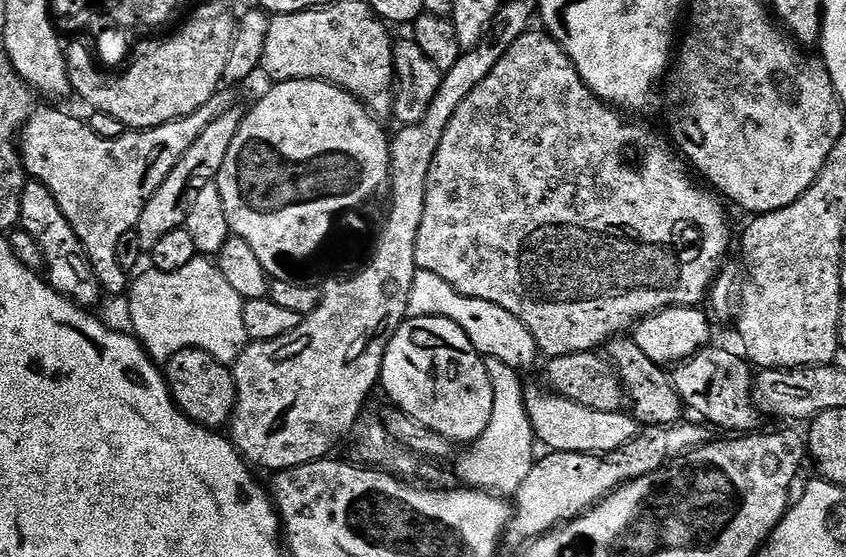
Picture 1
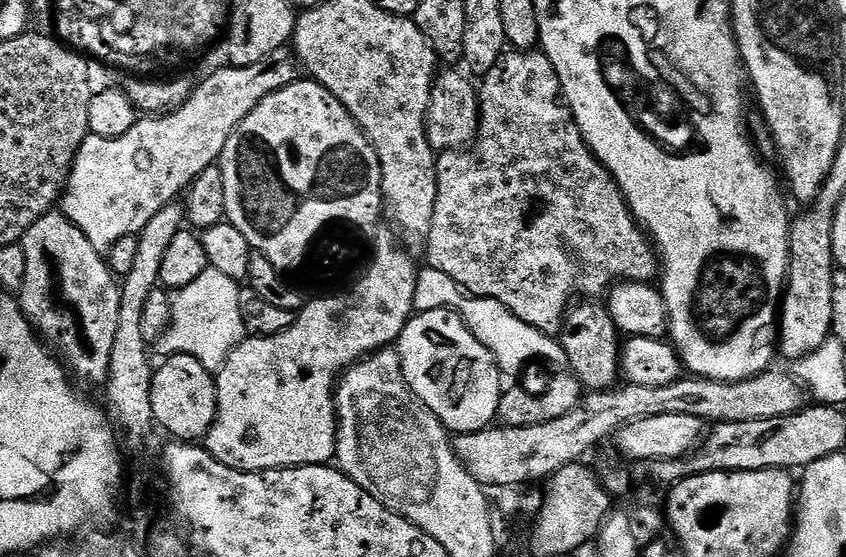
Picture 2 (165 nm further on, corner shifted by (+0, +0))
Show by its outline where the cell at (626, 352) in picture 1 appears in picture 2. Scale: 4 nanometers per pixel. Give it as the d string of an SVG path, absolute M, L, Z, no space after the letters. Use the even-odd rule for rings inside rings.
M576 302L564 314L558 339L566 350L568 368L580 377L588 392L610 392L621 379L620 349L622 334L614 326L607 307L600 302Z

